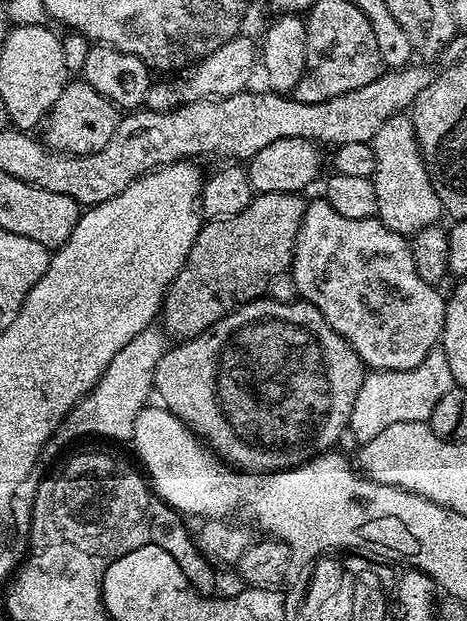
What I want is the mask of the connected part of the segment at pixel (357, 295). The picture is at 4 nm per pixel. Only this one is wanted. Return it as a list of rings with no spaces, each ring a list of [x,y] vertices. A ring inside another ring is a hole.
[[[325,198],[311,199],[294,239],[292,275],[297,295],[324,314],[328,326],[350,343],[367,369],[412,371],[442,339],[447,297],[441,296],[435,285],[424,282],[424,278],[416,274],[410,240],[388,230],[377,218],[344,218],[344,214],[332,210]]]

